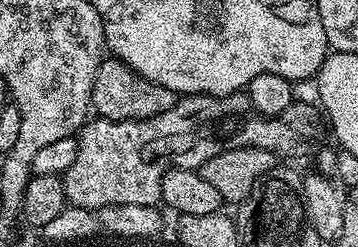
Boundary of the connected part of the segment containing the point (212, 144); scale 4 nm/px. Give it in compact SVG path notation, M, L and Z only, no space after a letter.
M245 92L222 96L189 94L175 101L169 112L161 112L157 116L145 119L144 122L114 122L95 116L84 122L77 135L77 160L73 160L73 164L69 164L69 168L61 176L65 196L72 207L89 210L117 205L158 207L161 202L161 180L172 168L198 168L205 164L205 160L220 154L223 149L232 150L242 146L265 148L265 152L273 152L280 159L310 159L324 145L323 130L325 134L325 118L318 105L295 100L289 108L285 108L285 112L270 118L256 112L251 98Z

